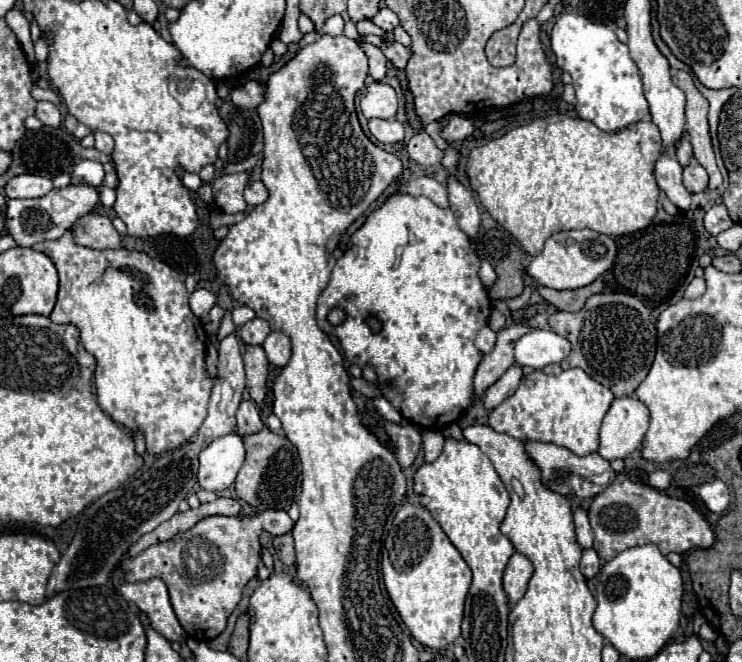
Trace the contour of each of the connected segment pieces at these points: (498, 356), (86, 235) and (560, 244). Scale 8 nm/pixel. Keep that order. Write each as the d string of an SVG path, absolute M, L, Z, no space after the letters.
M514 324L508 328L502 328L498 332L498 340L496 340L496 348L486 354L476 370L474 376L474 390L476 394L484 394L484 390L488 386L492 386L512 364L514 364L514 344L520 336L528 334L532 328L522 326L522 324Z
M86 214L76 220L72 226L74 242L86 248L96 248L96 250L108 250L108 248L120 248L120 234L112 226L110 218L100 216L100 214Z
M568 230L552 234L544 250L532 258L530 266L526 268L528 274L528 288L534 290L538 286L548 286L554 290L574 290L592 284L598 276L602 276L614 262L616 244L612 236L598 234L594 230Z

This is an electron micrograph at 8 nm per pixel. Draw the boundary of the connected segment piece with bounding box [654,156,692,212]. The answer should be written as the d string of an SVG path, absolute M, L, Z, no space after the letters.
M660 156L654 164L654 176L660 190L668 196L672 204L676 204L682 212L690 208L690 192L682 184L682 166L672 156Z

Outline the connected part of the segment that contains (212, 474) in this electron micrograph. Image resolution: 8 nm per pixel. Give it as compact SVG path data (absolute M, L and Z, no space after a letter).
M238 434L214 438L202 448L198 460L198 484L202 490L226 490L234 484L240 466L244 464L244 444Z

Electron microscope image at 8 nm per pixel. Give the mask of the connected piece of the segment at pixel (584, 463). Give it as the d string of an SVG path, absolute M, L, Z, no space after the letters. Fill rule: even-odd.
M526 440L526 452L528 456L538 464L538 468L542 470L542 482L550 488L550 490L556 490L564 496L578 496L582 500L586 498L592 498L592 496L598 496L608 484L612 484L612 480L616 478L616 472L612 470L610 462L604 460L600 454L590 454L590 456L576 456L574 452L566 450L566 448L560 448L556 444L544 444L544 442L530 442ZM604 472L608 472L608 484L596 484L594 480L598 476L602 476Z

